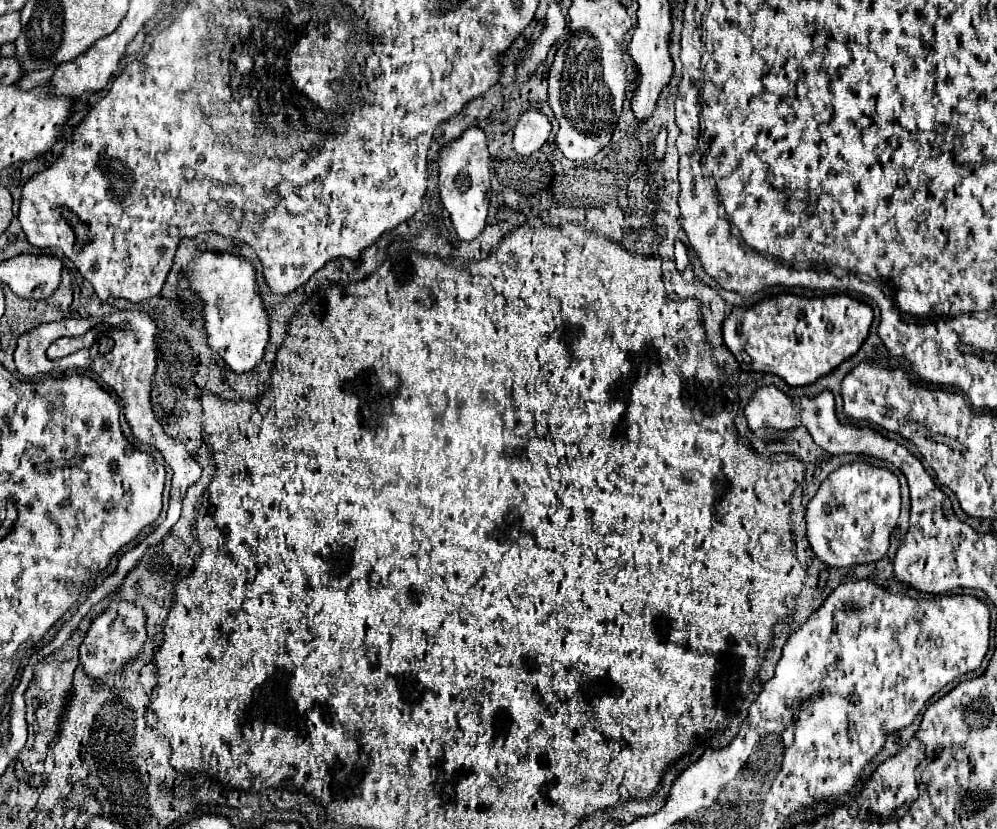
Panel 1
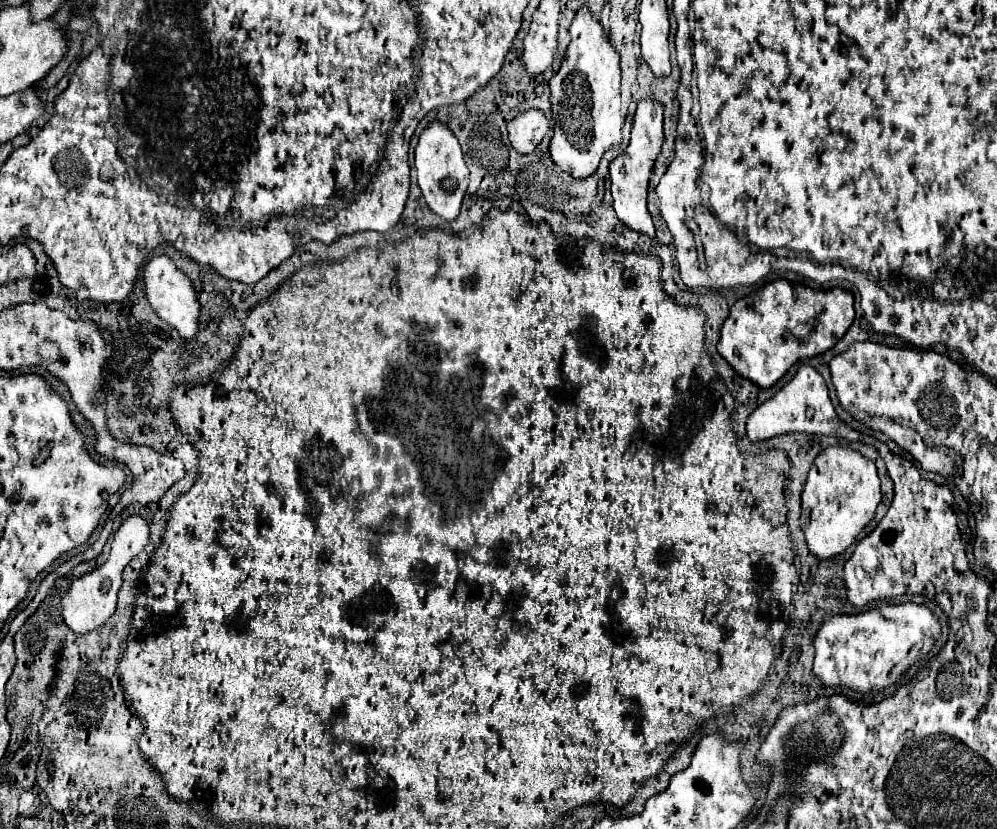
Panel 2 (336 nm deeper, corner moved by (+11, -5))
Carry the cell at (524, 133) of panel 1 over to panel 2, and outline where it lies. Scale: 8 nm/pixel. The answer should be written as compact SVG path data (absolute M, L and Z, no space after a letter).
M525 110L507 124L511 146L519 154L531 154L545 138L549 122L541 110Z

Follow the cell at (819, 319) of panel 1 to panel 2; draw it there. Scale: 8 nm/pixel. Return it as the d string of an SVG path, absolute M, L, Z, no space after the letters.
M789 280L769 282L759 292L753 292L733 304L727 320L721 326L717 352L733 366L733 370L737 370L739 376L755 382L761 388L771 388L795 362L831 350L837 340L845 336L855 318L853 302L853 296L841 288L813 290Z

